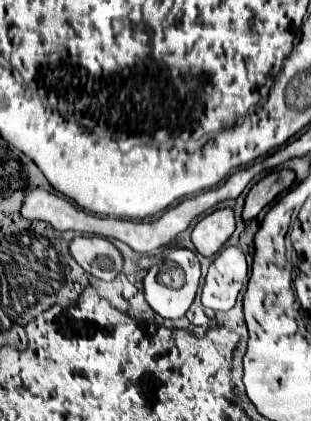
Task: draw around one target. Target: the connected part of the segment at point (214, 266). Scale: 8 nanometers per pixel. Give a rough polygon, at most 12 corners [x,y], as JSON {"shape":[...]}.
{"shape":[[225,247],[209,267],[203,305],[229,311],[247,279],[245,255]]}

